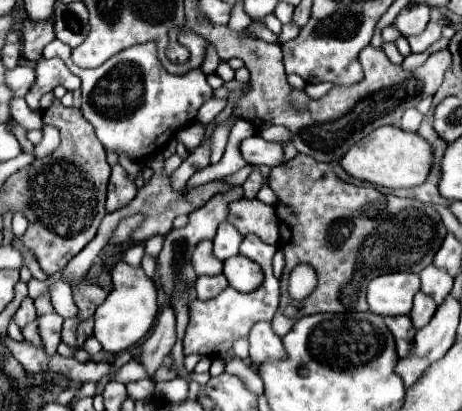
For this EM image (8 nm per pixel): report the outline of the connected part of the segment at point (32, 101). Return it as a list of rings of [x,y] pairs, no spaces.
[[[40,59],[36,63],[36,83],[26,95],[26,103],[32,109],[40,109],[38,101],[44,93],[52,91],[56,86],[66,87],[66,89],[80,89],[80,81],[76,75],[70,73],[70,69],[64,65],[62,59]]]

